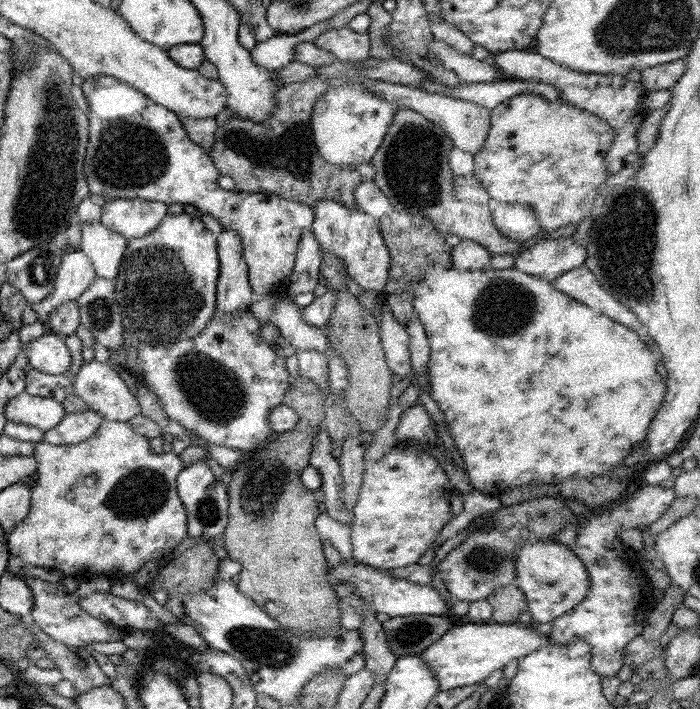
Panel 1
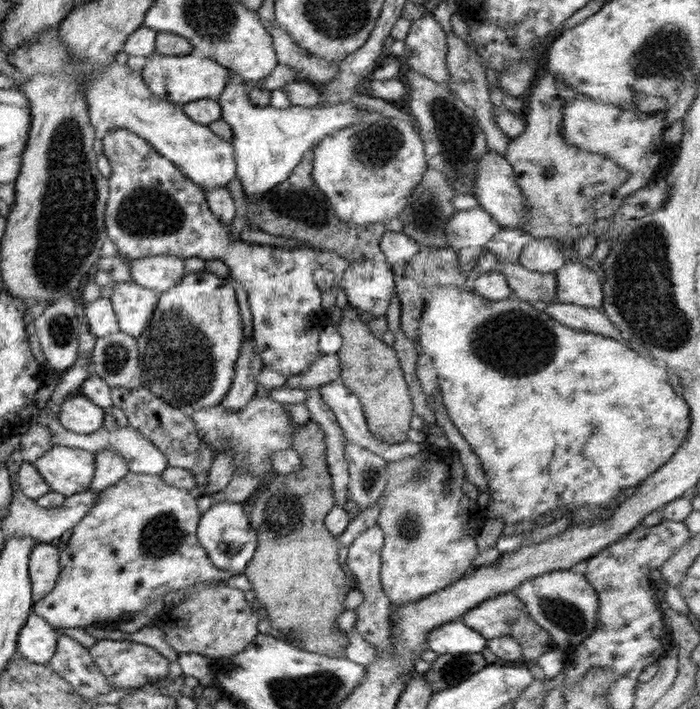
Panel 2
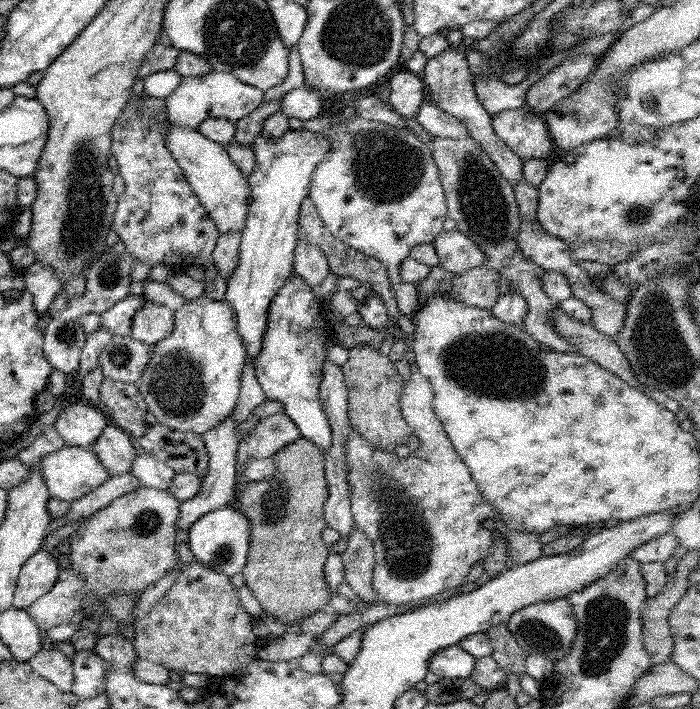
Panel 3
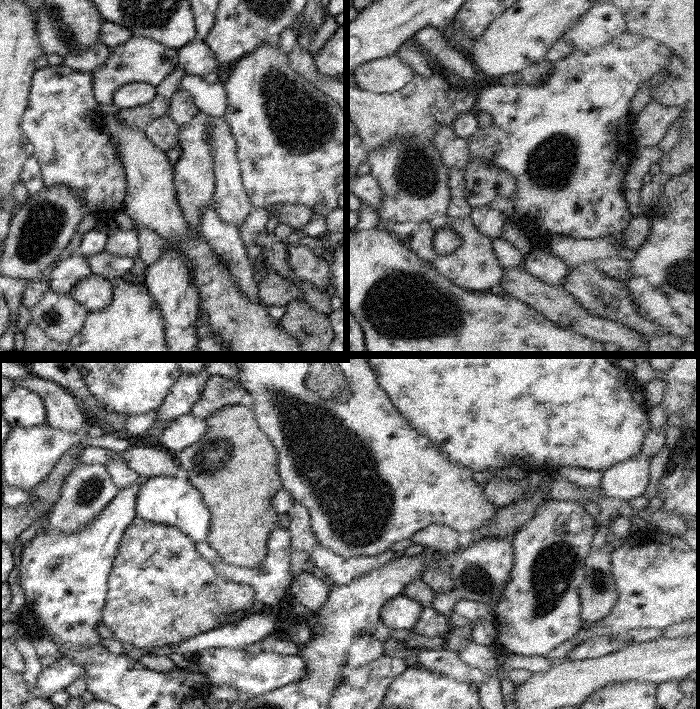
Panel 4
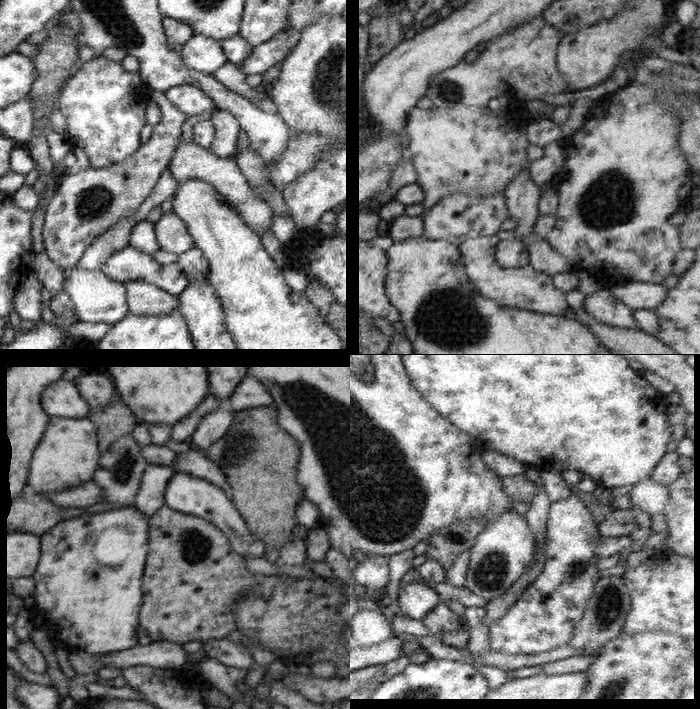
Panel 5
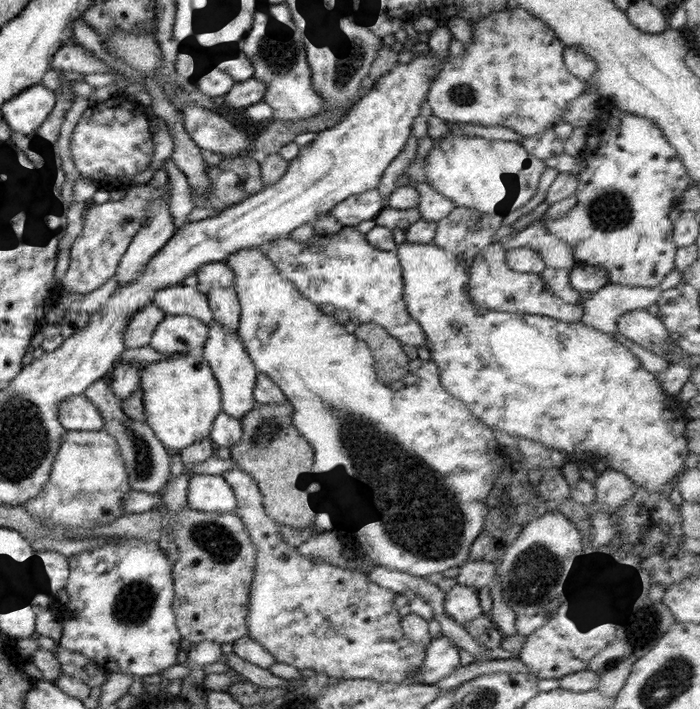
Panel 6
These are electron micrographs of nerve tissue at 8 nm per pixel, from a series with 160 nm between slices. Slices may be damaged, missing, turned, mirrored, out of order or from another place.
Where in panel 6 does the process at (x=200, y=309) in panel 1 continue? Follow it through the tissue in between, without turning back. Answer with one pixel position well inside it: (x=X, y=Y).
(x=181, y=397)

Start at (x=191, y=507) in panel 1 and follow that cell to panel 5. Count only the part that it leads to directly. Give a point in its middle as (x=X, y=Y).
(x=185, y=494)

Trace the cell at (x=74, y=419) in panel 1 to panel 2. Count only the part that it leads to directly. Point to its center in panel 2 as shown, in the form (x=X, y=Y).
(x=109, y=467)

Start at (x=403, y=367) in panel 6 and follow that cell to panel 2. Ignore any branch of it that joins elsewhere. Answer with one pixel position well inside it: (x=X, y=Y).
(x=367, y=368)

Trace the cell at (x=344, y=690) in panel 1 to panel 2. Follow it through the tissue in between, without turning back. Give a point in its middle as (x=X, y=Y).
(x=414, y=699)

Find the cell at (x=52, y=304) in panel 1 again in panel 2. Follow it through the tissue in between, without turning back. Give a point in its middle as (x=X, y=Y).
(x=100, y=320)

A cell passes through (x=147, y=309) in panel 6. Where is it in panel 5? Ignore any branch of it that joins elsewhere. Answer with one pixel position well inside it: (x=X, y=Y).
(x=95, y=299)

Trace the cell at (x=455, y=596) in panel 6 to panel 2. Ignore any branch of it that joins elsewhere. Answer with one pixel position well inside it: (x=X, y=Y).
(x=449, y=639)

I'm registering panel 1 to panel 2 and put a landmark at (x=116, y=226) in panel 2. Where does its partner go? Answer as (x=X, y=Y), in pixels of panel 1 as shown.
(x=102, y=174)

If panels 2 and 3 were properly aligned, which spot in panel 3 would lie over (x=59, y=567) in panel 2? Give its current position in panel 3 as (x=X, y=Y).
(x=48, y=570)

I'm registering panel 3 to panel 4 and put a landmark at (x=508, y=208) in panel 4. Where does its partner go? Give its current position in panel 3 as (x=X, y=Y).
(x=584, y=266)

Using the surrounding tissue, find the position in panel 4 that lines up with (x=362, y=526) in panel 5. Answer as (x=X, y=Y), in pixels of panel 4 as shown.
(x=349, y=536)

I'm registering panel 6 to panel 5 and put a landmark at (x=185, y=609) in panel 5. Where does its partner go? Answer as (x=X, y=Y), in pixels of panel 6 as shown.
(x=215, y=616)

